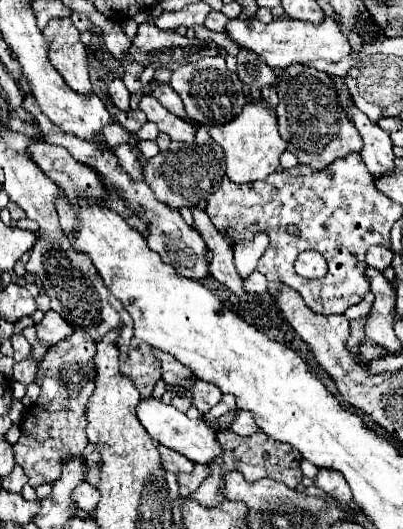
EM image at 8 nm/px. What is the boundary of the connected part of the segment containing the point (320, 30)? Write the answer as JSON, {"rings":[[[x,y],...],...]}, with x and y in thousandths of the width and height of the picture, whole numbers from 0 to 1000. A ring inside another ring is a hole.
{"rings":[[[692,32],[677,36],[672,43],[648,43],[643,36],[573,36],[558,47],[563,70],[613,93],[638,100],[643,108],[653,108],[653,115],[667,127],[717,127],[727,119],[757,119],[757,115],[777,115],[777,112],[806,112],[806,115],[841,115],[851,108],[861,108],[871,100],[871,85],[861,78],[861,70],[846,62],[841,47],[826,36],[801,36],[797,47],[772,47],[772,43],[752,43],[752,40],[732,40],[732,36],[712,36],[712,32]]]}

